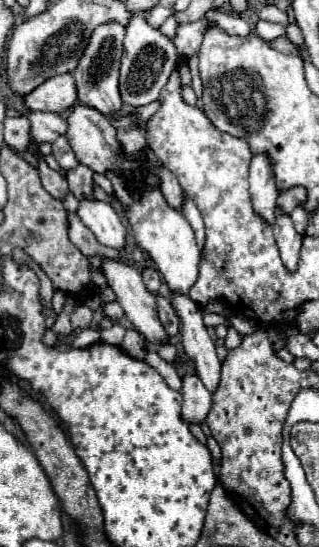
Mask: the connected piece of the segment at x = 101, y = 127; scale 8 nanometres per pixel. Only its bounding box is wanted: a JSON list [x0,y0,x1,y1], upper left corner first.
[65,102,159,186]

